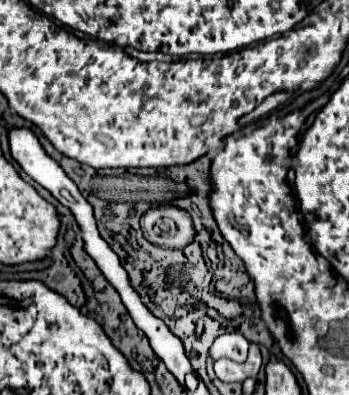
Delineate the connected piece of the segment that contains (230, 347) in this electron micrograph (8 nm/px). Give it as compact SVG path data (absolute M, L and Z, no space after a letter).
M224 333L214 341L212 349L209 350L209 355L214 361L226 356L233 361L244 362L248 357L248 347L250 347L250 343L244 335Z

